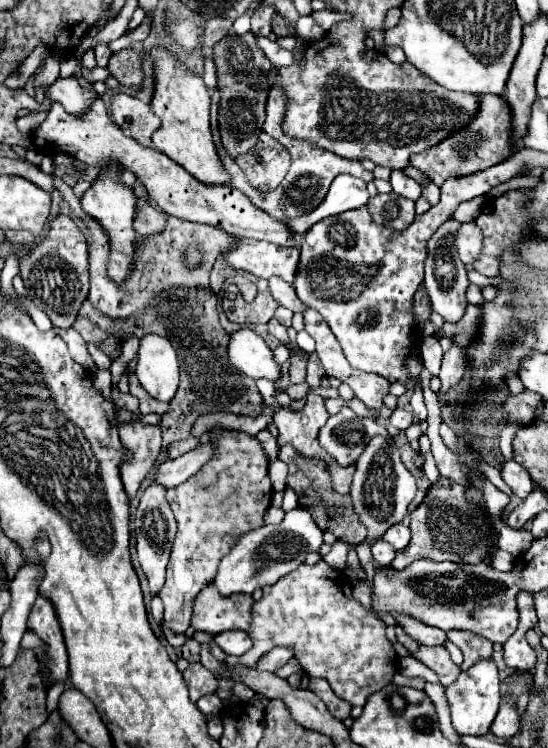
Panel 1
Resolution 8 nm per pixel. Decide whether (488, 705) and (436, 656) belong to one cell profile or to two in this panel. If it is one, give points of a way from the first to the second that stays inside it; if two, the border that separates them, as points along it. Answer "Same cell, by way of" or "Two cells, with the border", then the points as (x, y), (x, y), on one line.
Two cells, with the border (446, 687), (450, 686), (450, 684), (453, 684), (458, 679), (458, 676), (461, 674), (461, 671)

